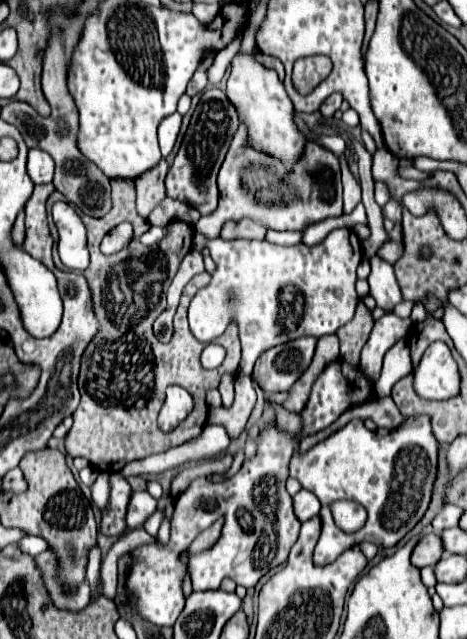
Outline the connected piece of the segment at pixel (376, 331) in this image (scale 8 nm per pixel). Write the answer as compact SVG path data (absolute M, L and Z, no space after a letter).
M385 314L383 318L375 320L375 326L371 330L371 336L367 344L361 350L361 370L371 378L373 382L381 374L381 360L385 352L407 334L411 328L411 320L403 320L395 314Z

